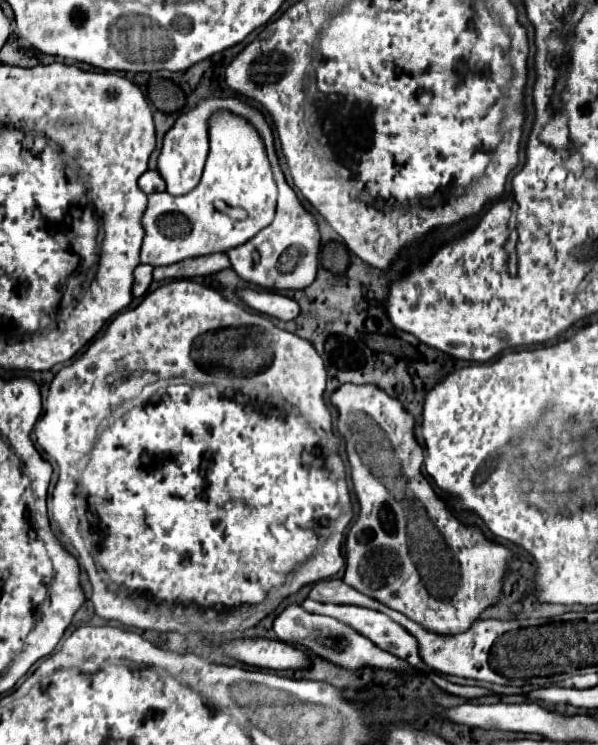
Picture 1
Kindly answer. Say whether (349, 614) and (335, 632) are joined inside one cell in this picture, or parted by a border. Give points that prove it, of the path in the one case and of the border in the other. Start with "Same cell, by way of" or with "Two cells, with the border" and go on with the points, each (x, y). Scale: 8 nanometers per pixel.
Two cells, with the border (301, 606), (306, 612), (332, 617), (352, 627), (363, 637), (370, 639), (377, 647), (387, 650), (391, 655), (403, 661), (409, 662), (410, 666)

